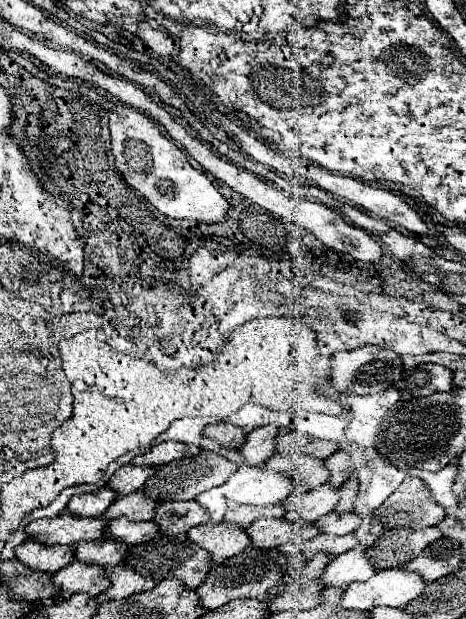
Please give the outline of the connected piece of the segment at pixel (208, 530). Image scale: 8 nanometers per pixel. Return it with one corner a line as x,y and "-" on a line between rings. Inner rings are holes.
233,523
197,525
189,531
189,539
199,547
207,549
213,557
213,563
221,563
241,553
251,543
245,529

